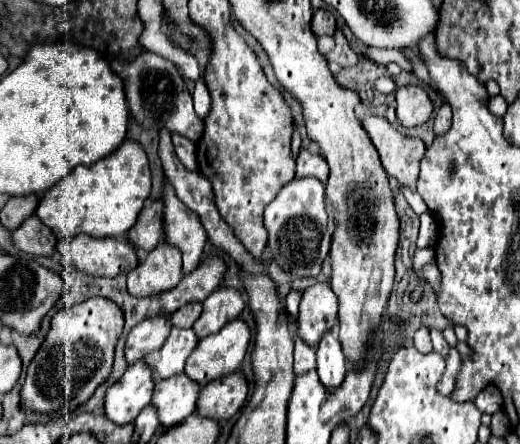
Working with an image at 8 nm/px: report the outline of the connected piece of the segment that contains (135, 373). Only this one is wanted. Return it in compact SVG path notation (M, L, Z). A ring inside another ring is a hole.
M146 361L132 363L126 373L116 381L104 397L104 413L110 421L124 425L138 417L138 413L150 405L154 389L152 369Z

